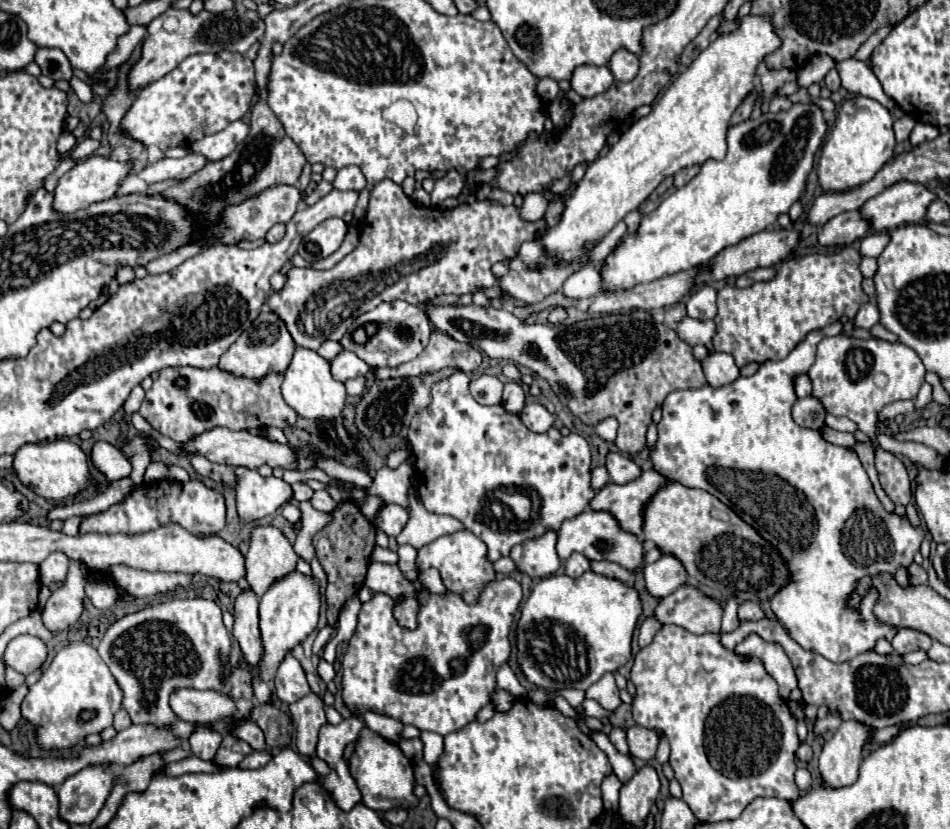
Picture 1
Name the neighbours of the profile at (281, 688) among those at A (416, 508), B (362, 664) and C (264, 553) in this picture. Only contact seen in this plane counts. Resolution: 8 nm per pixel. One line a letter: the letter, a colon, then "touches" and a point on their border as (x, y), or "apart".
A: apart
B: apart
C: apart

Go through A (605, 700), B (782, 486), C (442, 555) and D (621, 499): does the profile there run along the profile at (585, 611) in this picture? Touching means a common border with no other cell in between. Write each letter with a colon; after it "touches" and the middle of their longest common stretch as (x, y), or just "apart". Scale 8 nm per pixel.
A: touches (599, 678)
B: apart
C: apart
D: apart

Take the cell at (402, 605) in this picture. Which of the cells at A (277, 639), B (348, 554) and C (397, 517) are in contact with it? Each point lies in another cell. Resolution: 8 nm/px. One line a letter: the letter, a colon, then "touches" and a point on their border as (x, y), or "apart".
A: apart
B: touches (366, 573)
C: apart

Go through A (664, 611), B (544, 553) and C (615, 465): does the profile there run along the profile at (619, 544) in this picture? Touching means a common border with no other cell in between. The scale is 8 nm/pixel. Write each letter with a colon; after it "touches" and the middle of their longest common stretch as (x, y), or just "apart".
A: apart
B: touches (556, 549)
C: apart

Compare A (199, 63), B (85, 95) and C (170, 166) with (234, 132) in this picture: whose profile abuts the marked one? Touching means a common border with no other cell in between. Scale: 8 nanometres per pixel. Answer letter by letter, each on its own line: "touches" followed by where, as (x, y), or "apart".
A: touches (216, 131)
B: apart
C: touches (202, 154)

